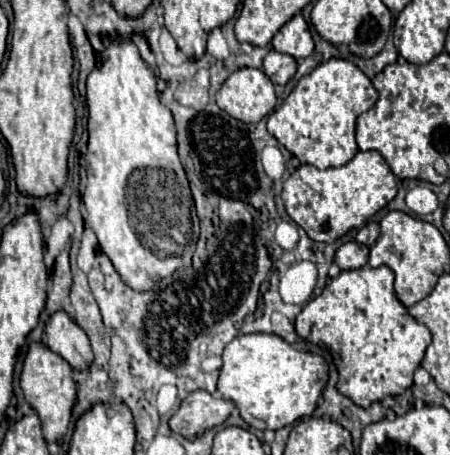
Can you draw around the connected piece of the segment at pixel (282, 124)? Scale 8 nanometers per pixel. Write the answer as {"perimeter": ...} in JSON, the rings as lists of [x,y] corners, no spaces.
{"perimeter":[[[331,58],[299,80],[281,108],[269,116],[267,130],[297,156],[301,164],[311,164],[321,170],[343,166],[359,150],[355,144],[355,120],[373,108],[377,98],[379,94],[371,80],[355,64]]]}

